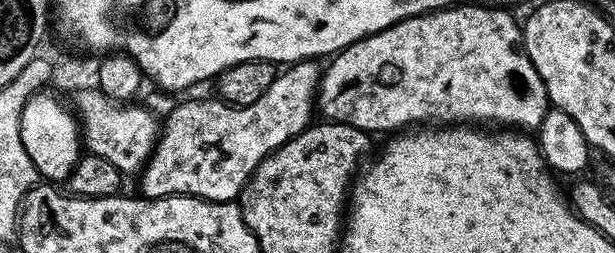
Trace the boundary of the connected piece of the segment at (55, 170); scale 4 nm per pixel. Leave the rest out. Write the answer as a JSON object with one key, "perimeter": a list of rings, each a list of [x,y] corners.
{"perimeter":[[[42,90],[36,96],[30,96],[21,111],[23,150],[27,150],[27,158],[31,158],[38,177],[45,182],[68,181],[71,170],[83,155],[83,136],[78,121],[74,113],[66,108],[49,90]]]}

